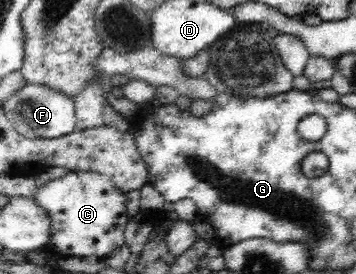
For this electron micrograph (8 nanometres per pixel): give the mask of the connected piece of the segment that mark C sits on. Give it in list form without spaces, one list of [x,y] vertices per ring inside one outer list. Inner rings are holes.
[[[69,171],[36,189],[35,203],[50,220],[50,243],[47,249],[66,257],[108,257],[124,243],[126,225],[126,196],[113,181],[98,172]]]

